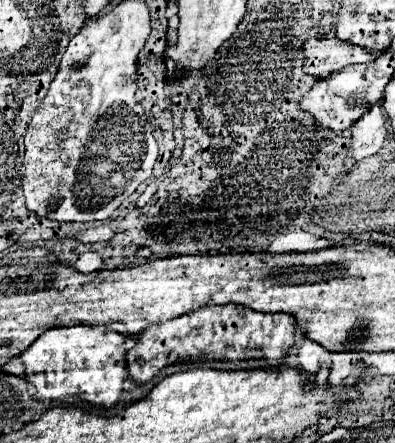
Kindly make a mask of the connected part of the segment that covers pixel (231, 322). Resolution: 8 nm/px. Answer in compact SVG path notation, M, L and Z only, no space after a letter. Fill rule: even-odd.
M241 304L205 306L181 318L165 324L145 328L135 340L135 346L127 352L127 372L137 384L149 382L161 368L183 362L187 358L215 358L215 360L249 360L263 358L269 366L277 366L287 356L295 334L295 320L283 312L257 312ZM259 348L269 348L267 354L249 354Z

